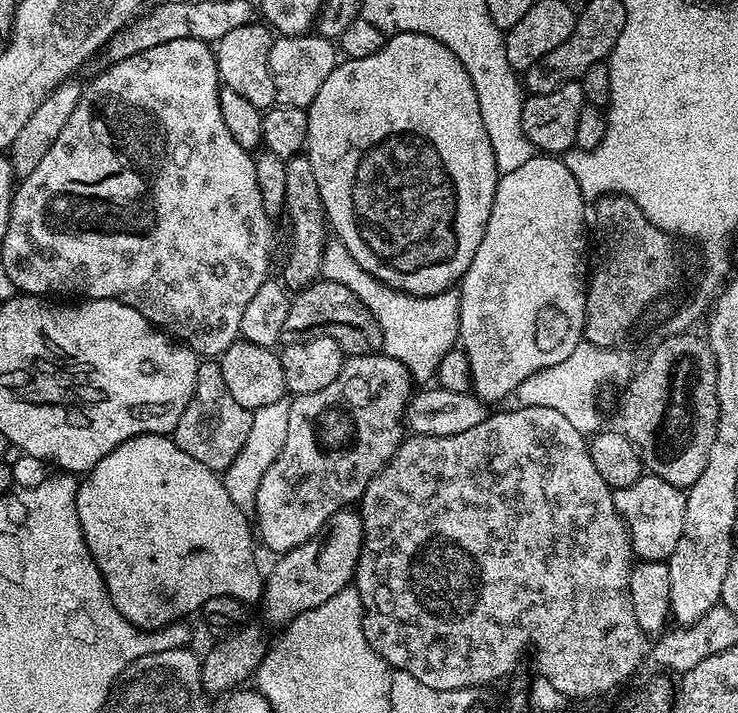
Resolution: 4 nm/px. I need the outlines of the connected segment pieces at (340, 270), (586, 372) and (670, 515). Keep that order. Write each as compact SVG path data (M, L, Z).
M335 238L325 239L320 276L330 282L338 282L338 286L346 286L350 294L357 296L368 307L382 330L383 355L402 362L413 381L431 381L438 370L438 362L442 362L444 355L457 347L460 339L459 287L453 286L445 292L429 296L415 296L391 288L374 278L374 274L366 274L366 270L354 262L350 250L346 250L343 242Z
M583 339L578 346L574 346L574 354L570 354L570 358L562 358L558 366L544 368L526 378L522 389L523 403L529 408L546 406L546 410L558 410L558 414L569 420L574 430L595 434L601 431L603 424L600 423L604 420L600 413L600 391L604 384L611 380L627 381L633 372L632 356L624 346L600 348L597 344Z
M645 474L634 486L622 486L613 491L612 497L624 525L630 530L632 551L640 560L667 561L682 538L682 526L686 522L685 489L666 482L660 476Z

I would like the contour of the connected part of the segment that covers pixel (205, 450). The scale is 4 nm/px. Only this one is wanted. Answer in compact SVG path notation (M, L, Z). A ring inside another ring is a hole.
M205 359L198 366L198 382L194 382L194 394L182 410L182 418L178 418L178 426L174 439L178 447L186 450L190 458L202 462L210 471L223 474L238 458L242 446L246 446L246 438L250 438L250 422L252 412L243 408L226 390L226 382L222 378L222 370L215 359Z

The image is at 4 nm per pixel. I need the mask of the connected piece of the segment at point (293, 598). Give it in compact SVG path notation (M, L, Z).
M359 511L335 512L322 529L319 538L307 540L302 546L283 553L264 577L262 605L264 616L272 624L286 626L298 614L322 606L353 583L358 558L364 541L364 527Z

